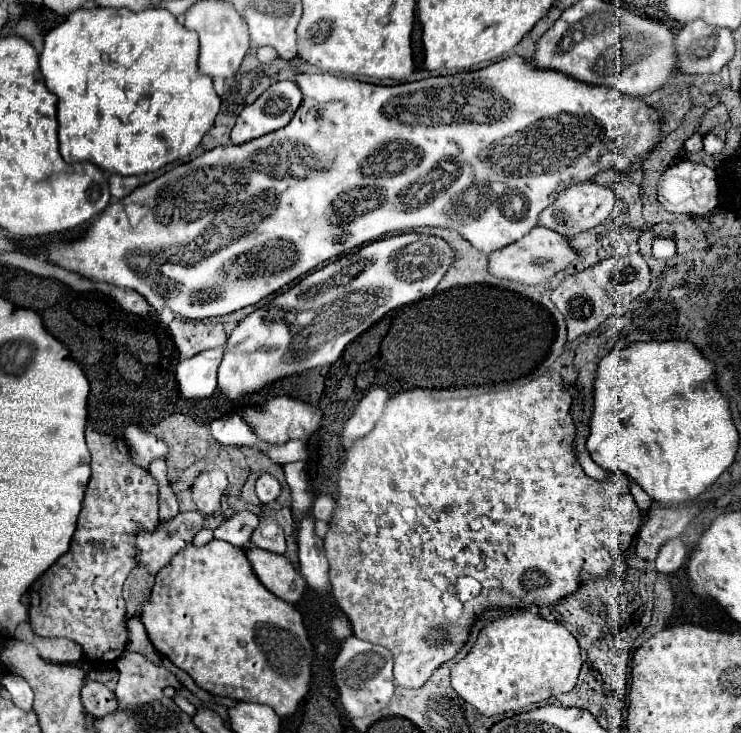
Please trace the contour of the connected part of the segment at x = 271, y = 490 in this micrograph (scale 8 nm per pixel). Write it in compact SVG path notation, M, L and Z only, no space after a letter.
M271 474L259 476L259 480L257 480L257 496L259 496L259 500L263 504L275 502L279 498L281 490L283 490L283 486L275 476L271 476Z

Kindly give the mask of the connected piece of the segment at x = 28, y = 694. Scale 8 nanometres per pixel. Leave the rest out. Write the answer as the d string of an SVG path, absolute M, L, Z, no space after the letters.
M9 674L3 678L3 686L9 690L11 700L15 702L15 706L19 706L21 710L31 710L33 706L33 690L29 686L29 682L25 682L25 678Z

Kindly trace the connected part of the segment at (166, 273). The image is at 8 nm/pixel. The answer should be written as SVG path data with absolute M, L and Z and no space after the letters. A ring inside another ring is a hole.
M511 56L505 60L499 60L491 66L485 66L475 72L461 72L453 76L435 76L419 82L407 82L399 86L375 86L365 84L355 78L335 76L327 72L297 72L295 84L301 88L303 100L297 108L297 114L293 116L293 122L289 126L267 134L265 138L257 138L253 142L241 144L241 146L219 146L213 148L199 158L185 162L181 166L175 166L173 170L165 172L163 176L155 178L149 184L139 186L133 194L127 198L109 204L103 214L93 222L89 232L73 242L73 244L55 244L47 258L61 264L63 268L69 268L73 272L79 272L87 278L103 280L121 288L133 288L145 296L145 300L159 312L163 308L169 308L175 312L175 316L187 318L187 320L205 320L213 316L225 316L235 310L241 310L245 306L257 304L259 300L267 298L269 294L279 292L283 286L289 286L293 280L301 278L309 270L325 264L327 260L347 254L349 250L379 240L387 234L399 234L419 228L451 228L457 230L465 240L469 240L473 246L481 246L481 252L491 254L499 248L505 248L517 240L521 240L533 226L537 226L537 218L541 210L545 210L555 198L557 192L563 188L591 180L595 174L607 168L619 168L629 170L631 162L635 158L641 158L649 150L653 150L659 142L659 128L661 120L659 114L649 108L645 102L629 96L617 96L615 100L607 98L605 86L589 86L585 82L577 82L561 72L555 70L539 70L527 64L519 56ZM301 164L319 164L317 170L309 170L305 178L297 178L291 174L285 174L285 166L301 166Z

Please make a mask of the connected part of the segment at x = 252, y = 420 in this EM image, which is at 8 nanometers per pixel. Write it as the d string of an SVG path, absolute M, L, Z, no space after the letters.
M291 396L271 398L261 408L249 408L243 414L243 420L251 426L251 430L257 434L257 438L261 438L267 444L275 444L275 446L285 444L289 440L307 440L317 430L319 418L321 418L319 408L315 408L307 402L301 402L297 398L291 398Z

